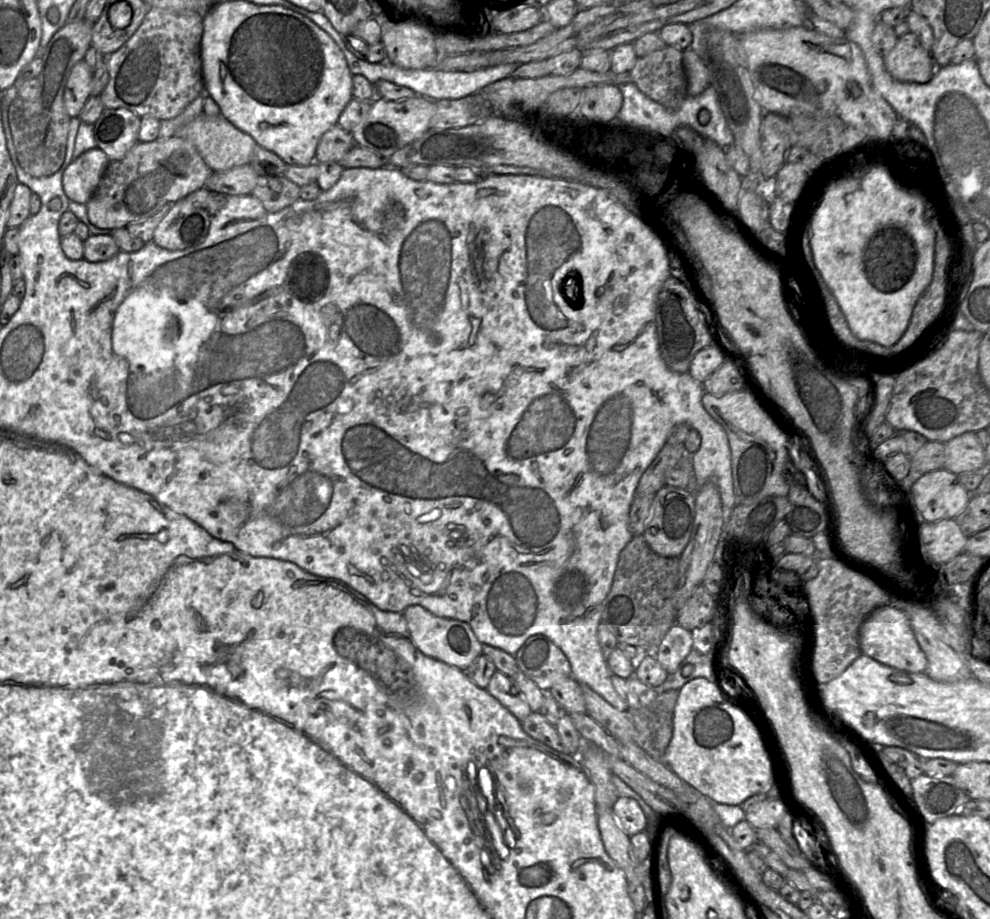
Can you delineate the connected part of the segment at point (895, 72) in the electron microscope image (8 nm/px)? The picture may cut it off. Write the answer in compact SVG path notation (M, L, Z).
M911 31L898 38L894 48L884 57L884 63L890 75L899 82L924 84L937 70L931 54Z

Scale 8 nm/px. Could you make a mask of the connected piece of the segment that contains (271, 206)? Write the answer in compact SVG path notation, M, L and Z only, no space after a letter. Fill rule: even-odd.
M259 176L251 193L268 212L278 212L300 198L300 187L281 176Z

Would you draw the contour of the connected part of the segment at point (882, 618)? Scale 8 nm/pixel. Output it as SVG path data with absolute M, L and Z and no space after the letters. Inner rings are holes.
M893 606L874 609L859 628L859 645L861 653L877 662L910 673L924 673L927 658L920 648L908 616Z

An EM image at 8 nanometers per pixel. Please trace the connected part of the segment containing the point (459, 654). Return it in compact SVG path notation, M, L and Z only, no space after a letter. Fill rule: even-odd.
M419 605L408 606L401 613L413 644L422 654L459 670L465 670L482 654L482 644L466 623L436 616Z

